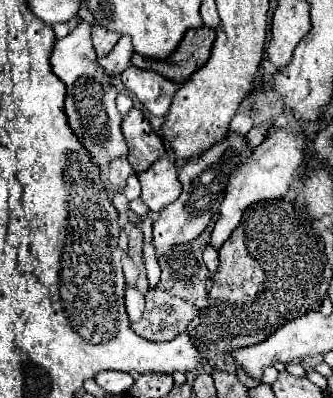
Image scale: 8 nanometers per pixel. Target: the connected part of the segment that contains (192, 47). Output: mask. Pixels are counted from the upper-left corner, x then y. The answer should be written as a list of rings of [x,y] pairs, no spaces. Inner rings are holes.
[[[205,25],[199,29],[189,29],[183,37],[183,43],[175,49],[175,55],[169,57],[169,63],[149,59],[139,53],[133,53],[131,61],[139,69],[157,71],[159,75],[163,75],[171,81],[175,79],[177,83],[183,83],[185,79],[189,79],[189,75],[193,71],[197,71],[199,67],[203,67],[207,63],[215,35],[217,35],[217,31],[211,27],[205,27]]]

